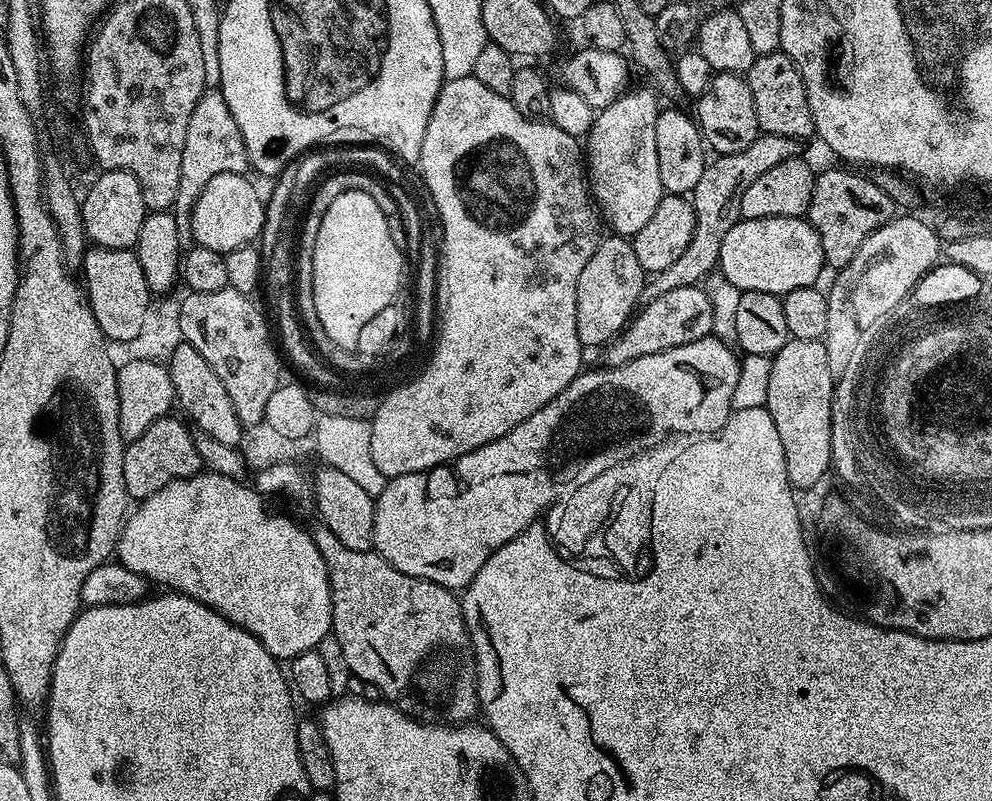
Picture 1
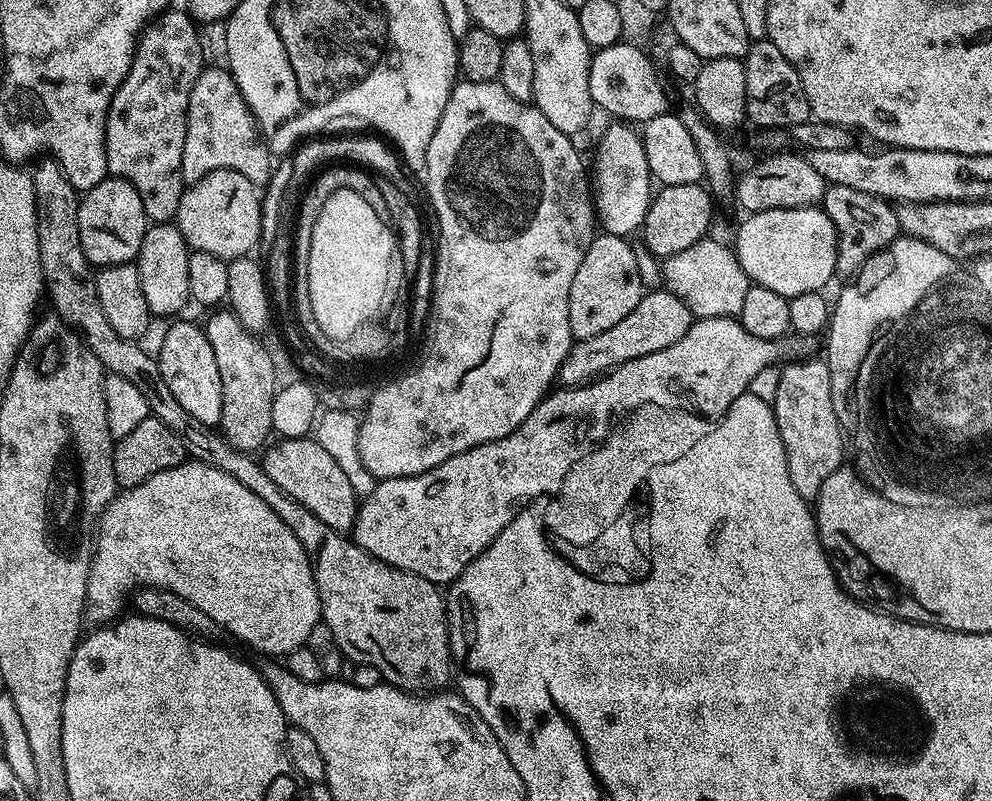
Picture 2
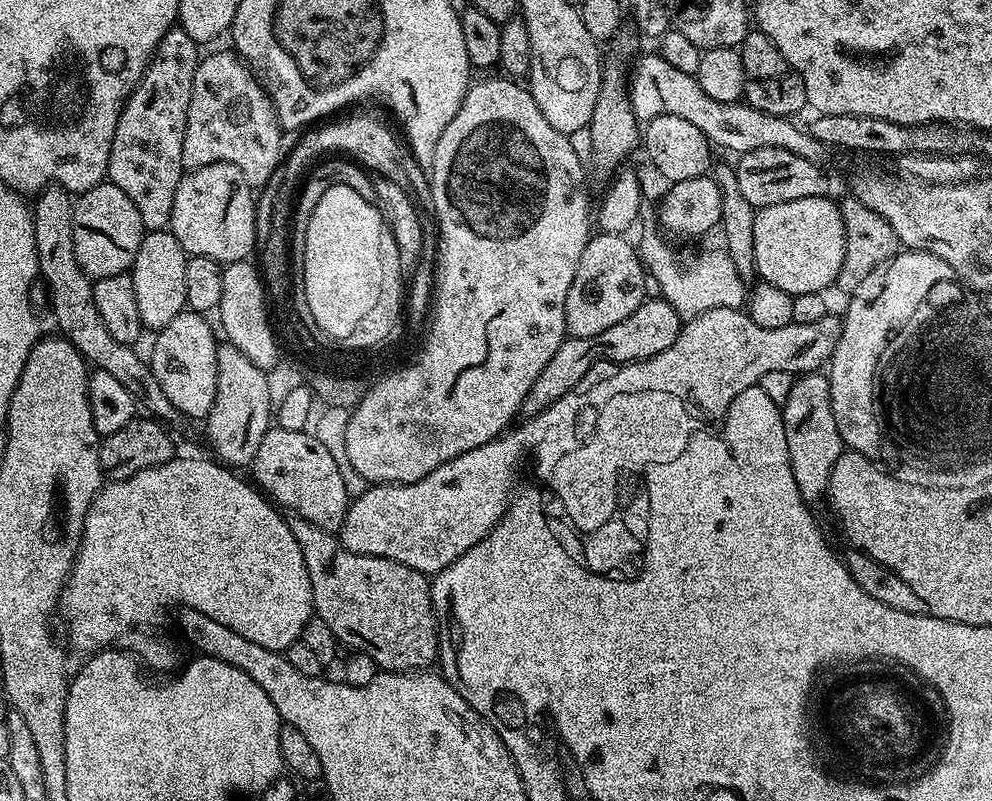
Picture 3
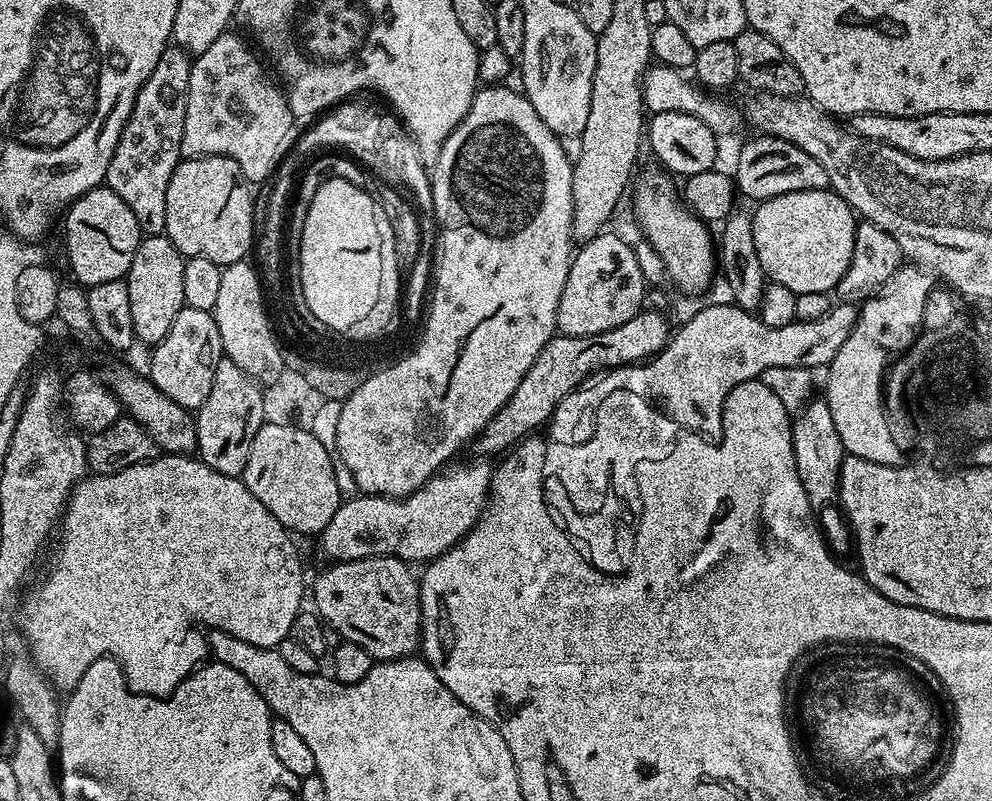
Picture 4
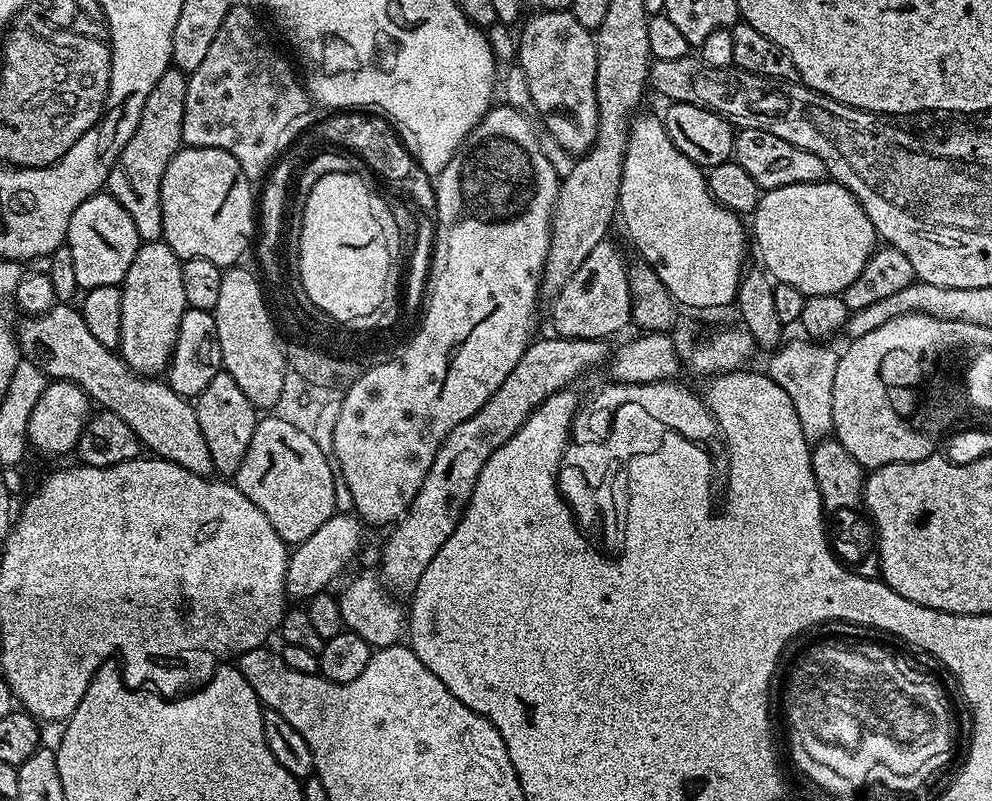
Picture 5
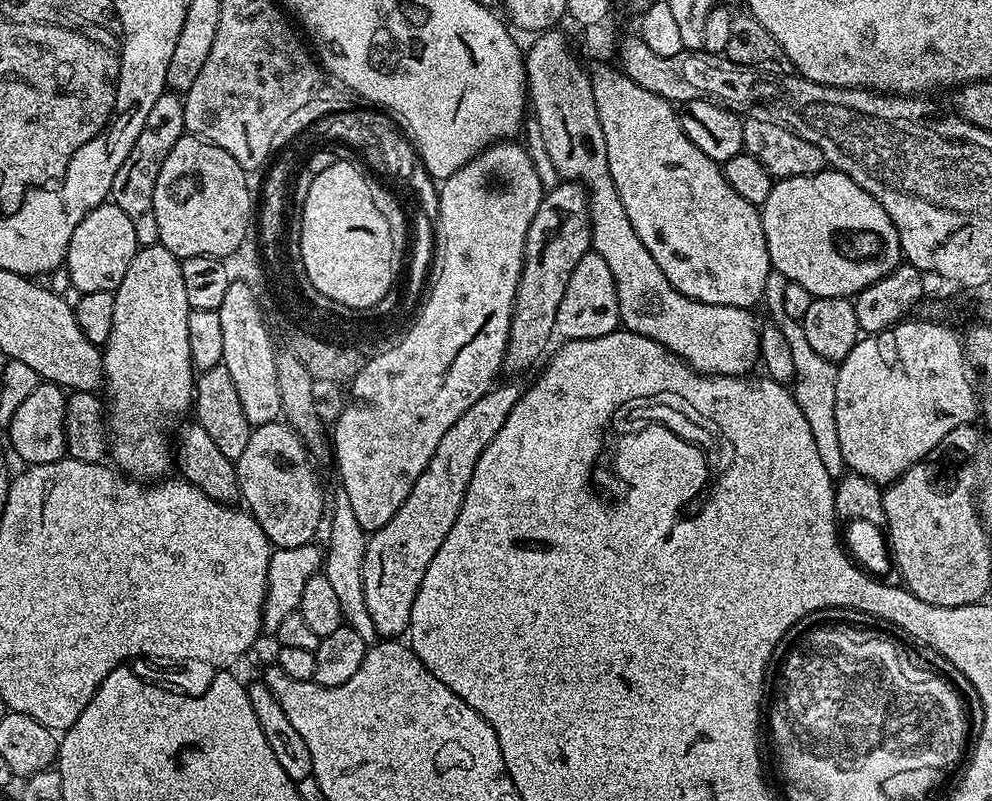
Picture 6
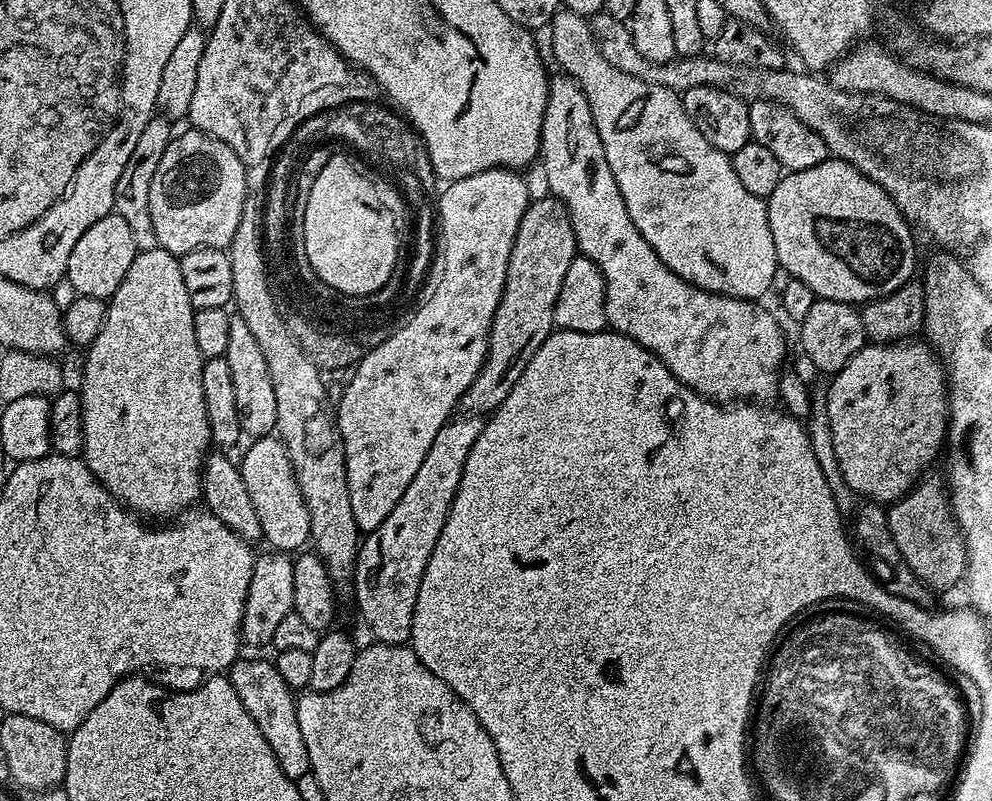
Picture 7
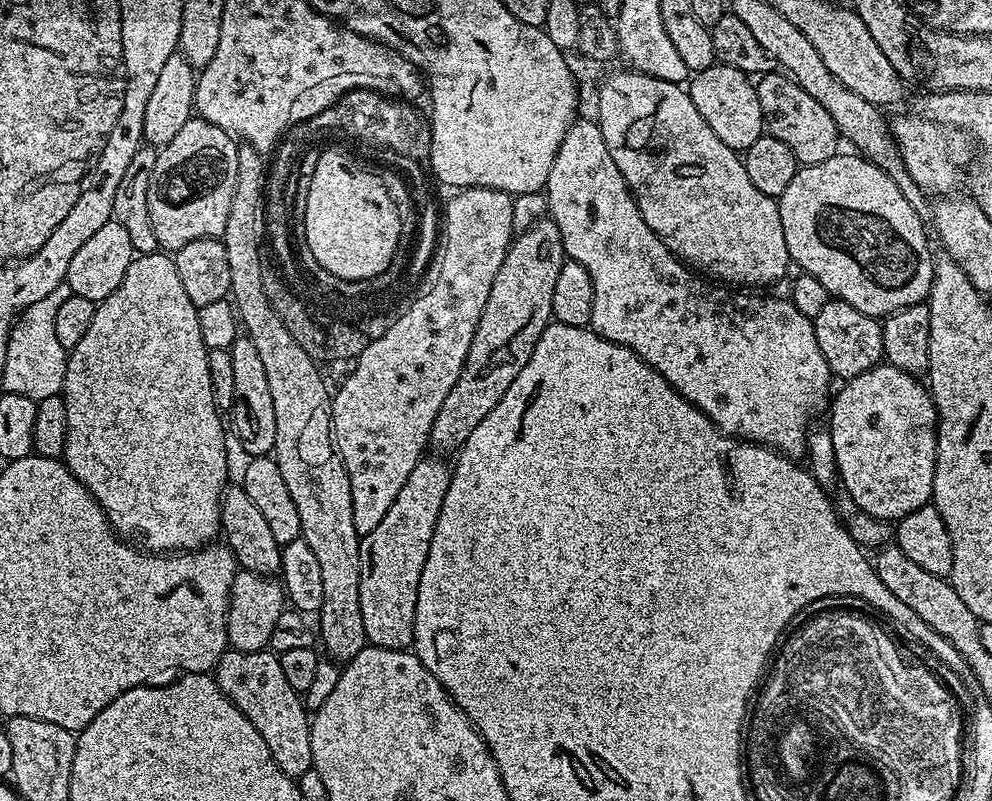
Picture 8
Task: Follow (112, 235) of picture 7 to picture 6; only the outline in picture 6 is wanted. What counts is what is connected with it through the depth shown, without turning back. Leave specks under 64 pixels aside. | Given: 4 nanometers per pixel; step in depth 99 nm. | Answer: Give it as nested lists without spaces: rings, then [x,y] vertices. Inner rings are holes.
[[[114,203],[99,204],[93,212],[86,214],[86,218],[82,218],[82,222],[78,222],[68,243],[66,269],[72,279],[69,280],[71,287],[83,293],[115,293],[122,278],[126,278],[126,266],[130,266],[137,247],[130,218],[126,218],[126,214],[122,214],[122,210],[118,210]]]

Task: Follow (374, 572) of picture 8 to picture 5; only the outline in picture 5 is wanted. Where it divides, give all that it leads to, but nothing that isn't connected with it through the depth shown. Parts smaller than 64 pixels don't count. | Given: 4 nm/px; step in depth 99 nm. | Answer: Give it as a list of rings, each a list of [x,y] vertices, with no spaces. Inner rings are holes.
[[[533,339],[528,348],[518,358],[518,366],[510,370],[506,382],[466,422],[454,426],[442,442],[418,494],[408,511],[396,521],[388,541],[384,544],[384,553],[380,556],[379,575],[389,592],[400,598],[411,597],[416,591],[426,566],[434,562],[434,554],[454,534],[456,523],[464,513],[474,482],[482,474],[482,466],[498,446],[502,446],[530,418],[532,411],[546,398],[556,392],[563,392],[579,378],[583,372],[596,368],[610,356],[608,340],[552,340]]]

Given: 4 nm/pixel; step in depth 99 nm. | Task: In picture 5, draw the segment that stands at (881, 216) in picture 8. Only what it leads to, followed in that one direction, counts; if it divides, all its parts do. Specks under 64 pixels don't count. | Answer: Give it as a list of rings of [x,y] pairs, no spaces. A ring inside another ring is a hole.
[[[828,178],[816,184],[791,184],[767,189],[756,204],[751,220],[750,232],[754,237],[754,248],[760,251],[759,263],[773,281],[794,286],[802,290],[805,297],[842,294],[846,286],[850,286],[850,282],[862,274],[866,262],[878,247],[878,237],[866,210],[862,210],[850,190]]]

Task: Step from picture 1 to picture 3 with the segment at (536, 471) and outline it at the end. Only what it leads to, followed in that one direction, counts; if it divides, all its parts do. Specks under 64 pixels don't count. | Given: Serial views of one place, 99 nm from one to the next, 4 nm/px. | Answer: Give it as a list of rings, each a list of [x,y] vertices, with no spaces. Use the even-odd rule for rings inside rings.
[[[740,308],[708,309],[701,316],[689,319],[681,327],[678,338],[674,338],[674,346],[662,350],[662,354],[617,367],[620,376],[614,384],[616,390],[678,388],[692,392],[694,398],[706,400],[706,404],[710,400],[712,406],[729,407],[742,390],[757,387],[762,376],[771,371],[803,374],[823,369],[831,361],[841,334],[842,320],[835,314],[818,318],[818,322],[791,323],[778,326],[778,330],[766,330]],[[573,390],[548,408],[543,408],[535,416],[527,417],[521,428],[512,426],[499,438],[478,446],[474,450],[466,450],[458,458],[438,466],[438,470],[430,470],[426,478],[413,484],[373,484],[360,496],[349,503],[348,513],[343,526],[338,530],[338,539],[343,548],[354,554],[367,556],[385,556],[394,562],[402,562],[402,566],[410,566],[425,574],[435,574],[446,570],[450,562],[462,558],[470,546],[482,542],[489,536],[494,526],[502,518],[508,508],[508,501],[513,495],[512,486],[516,474],[524,462],[528,452],[536,457],[536,464],[542,470],[551,470],[552,461],[563,452],[575,448],[578,443],[578,426],[580,425],[580,396]]]

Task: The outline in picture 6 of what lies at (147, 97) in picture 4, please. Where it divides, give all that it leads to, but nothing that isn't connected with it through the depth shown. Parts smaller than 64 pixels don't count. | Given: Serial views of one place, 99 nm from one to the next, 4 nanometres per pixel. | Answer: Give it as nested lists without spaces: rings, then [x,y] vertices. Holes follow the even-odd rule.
[[[166,90],[150,109],[146,126],[142,126],[142,134],[138,134],[130,154],[126,154],[126,162],[122,162],[122,166],[118,166],[118,174],[114,174],[110,200],[118,206],[118,210],[122,210],[122,214],[126,214],[126,218],[130,218],[137,245],[160,243],[158,218],[154,218],[154,186],[158,182],[162,162],[166,162],[170,150],[174,150],[174,142],[185,134],[183,99],[177,93]]]

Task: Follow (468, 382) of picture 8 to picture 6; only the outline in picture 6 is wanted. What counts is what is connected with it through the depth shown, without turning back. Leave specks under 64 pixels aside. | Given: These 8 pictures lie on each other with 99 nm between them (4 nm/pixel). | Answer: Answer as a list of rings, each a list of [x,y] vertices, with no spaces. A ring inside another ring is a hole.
[[[560,182],[555,188],[547,189],[526,234],[524,265],[520,271],[508,345],[504,351],[505,373],[520,372],[549,351],[548,343],[554,340],[556,330],[558,302],[562,302],[562,294],[566,294],[566,282],[570,282],[574,266],[582,262],[591,246],[592,223],[588,217],[585,189],[575,182]]]

